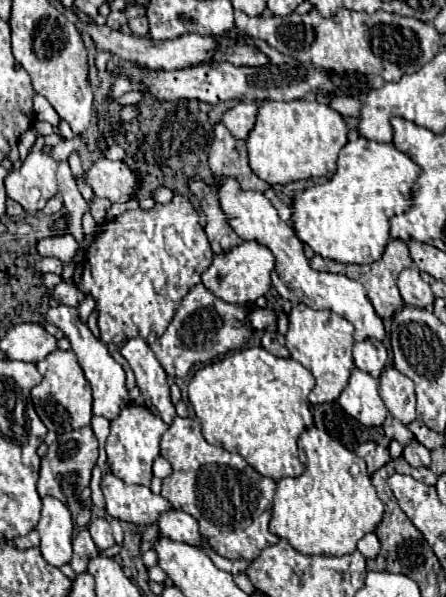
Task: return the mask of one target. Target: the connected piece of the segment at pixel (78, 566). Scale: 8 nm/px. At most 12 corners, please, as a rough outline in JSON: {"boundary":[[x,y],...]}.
{"boundary":[[86,527],[74,537],[70,567],[76,575],[86,571],[98,549]]}

